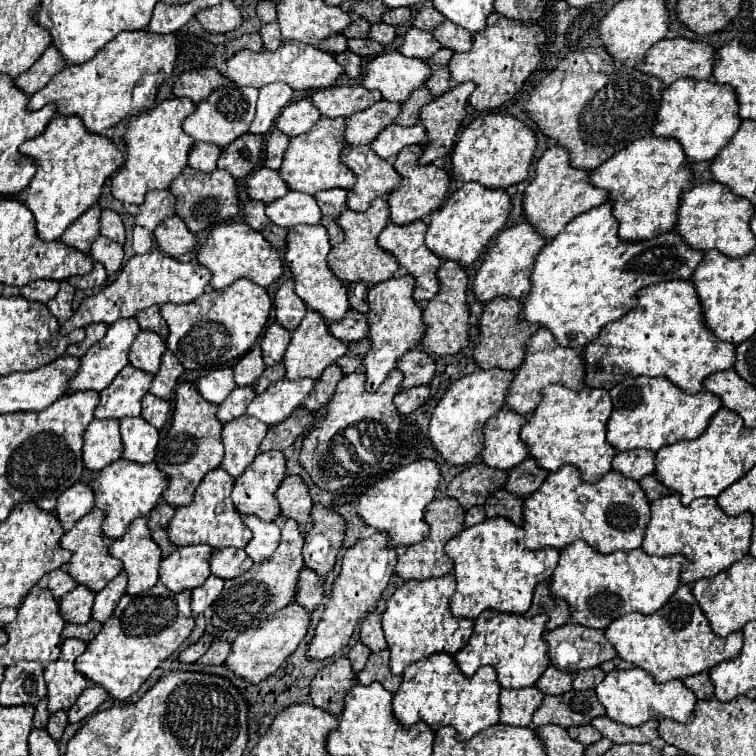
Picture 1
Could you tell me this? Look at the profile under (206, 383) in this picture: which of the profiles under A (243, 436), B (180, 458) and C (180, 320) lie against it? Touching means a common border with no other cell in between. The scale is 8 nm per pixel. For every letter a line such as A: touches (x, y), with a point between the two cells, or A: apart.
A: apart
B: touches (202, 396)
C: touches (218, 367)

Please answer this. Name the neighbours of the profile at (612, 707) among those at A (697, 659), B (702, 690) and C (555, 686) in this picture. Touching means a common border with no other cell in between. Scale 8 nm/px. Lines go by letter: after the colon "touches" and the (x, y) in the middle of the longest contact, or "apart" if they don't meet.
A: touches (653, 677)
B: touches (689, 689)
C: apart

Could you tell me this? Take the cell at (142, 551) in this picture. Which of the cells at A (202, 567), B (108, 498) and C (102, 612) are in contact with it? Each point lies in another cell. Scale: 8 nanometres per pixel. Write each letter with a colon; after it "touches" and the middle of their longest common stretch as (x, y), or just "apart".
A: touches (158, 571)
B: touches (127, 528)
C: touches (126, 581)

